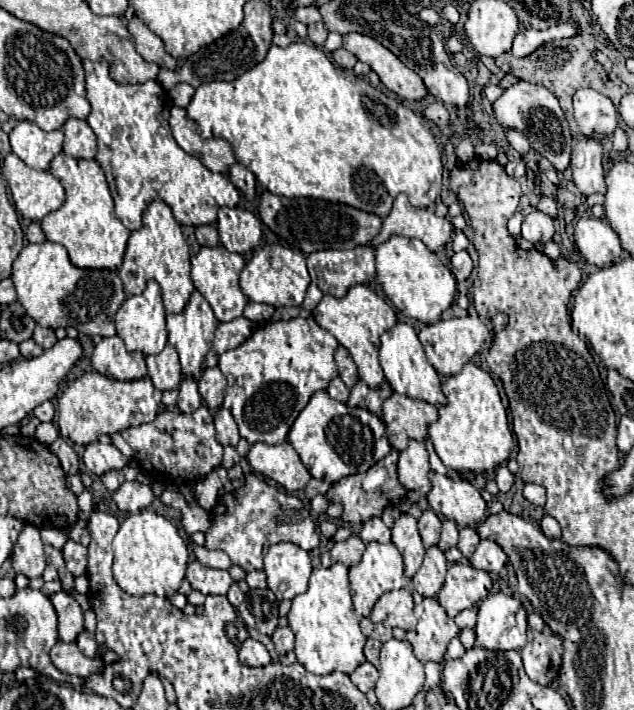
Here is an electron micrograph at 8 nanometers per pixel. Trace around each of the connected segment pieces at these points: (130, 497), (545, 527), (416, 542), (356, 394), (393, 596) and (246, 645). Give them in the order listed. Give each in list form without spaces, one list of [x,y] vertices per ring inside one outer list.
[[[126,481],[112,493],[112,503],[116,503],[120,511],[128,513],[146,509],[152,503],[152,499],[154,499],[152,489],[138,481]]]
[[[544,515],[544,519],[540,521],[540,529],[544,531],[546,537],[552,537],[552,539],[558,539],[560,537],[560,525],[554,517],[550,515]]]
[[[400,513],[396,517],[392,527],[392,543],[400,549],[404,557],[404,573],[412,577],[420,569],[424,553],[426,553],[418,527],[416,527],[416,519],[412,515]]]
[[[358,379],[358,383],[350,389],[348,405],[350,407],[364,407],[364,409],[380,415],[382,413],[382,403],[390,395],[392,395],[392,389],[390,389],[388,381],[384,381],[378,389],[372,389],[372,387],[368,387],[366,381]]]
[[[408,587],[398,591],[388,591],[372,607],[370,621],[382,623],[384,627],[400,627],[404,631],[410,631],[416,625],[412,607],[414,601],[412,601],[412,591]]]
[[[248,637],[242,643],[242,647],[240,647],[240,661],[244,665],[250,665],[250,667],[264,667],[264,665],[272,663],[272,659],[268,655],[268,649],[260,641],[256,641],[252,637]]]

